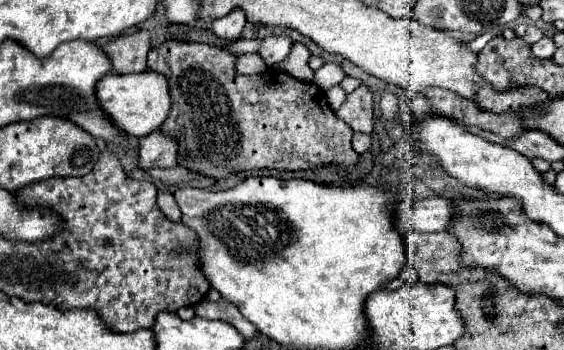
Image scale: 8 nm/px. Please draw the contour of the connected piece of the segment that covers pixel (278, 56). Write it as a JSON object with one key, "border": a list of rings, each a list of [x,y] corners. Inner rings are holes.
{"border":[[[268,37],[262,41],[258,55],[272,67],[272,65],[284,61],[286,55],[290,53],[290,49],[292,49],[292,41],[288,37]]]}

